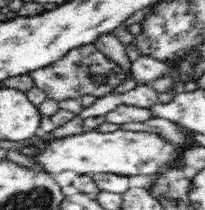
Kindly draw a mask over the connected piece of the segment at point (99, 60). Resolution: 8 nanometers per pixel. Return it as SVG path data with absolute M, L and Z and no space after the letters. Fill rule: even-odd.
M94 44L81 45L66 53L59 61L48 66L29 71L29 77L34 86L41 89L49 99L65 101L65 99L78 99L83 95L94 95L97 98L108 94L115 85L119 85L125 78L129 77L123 67L116 61L107 59ZM97 77L102 82L97 82Z

